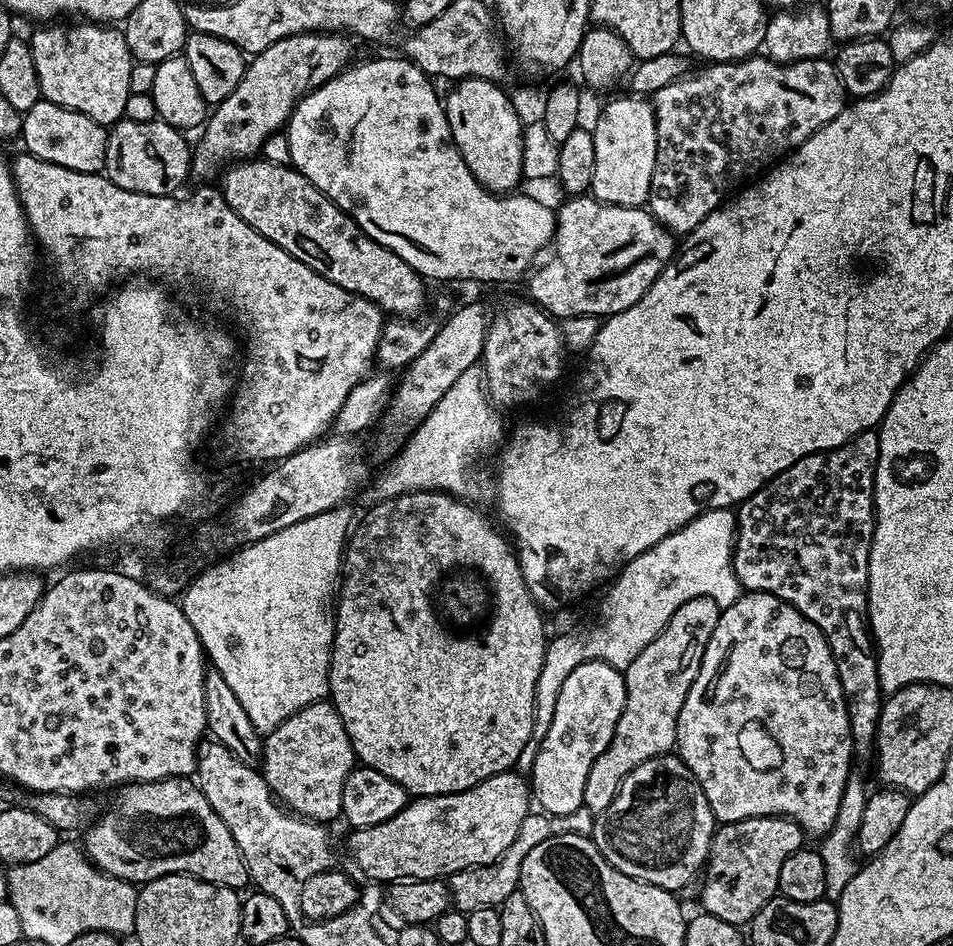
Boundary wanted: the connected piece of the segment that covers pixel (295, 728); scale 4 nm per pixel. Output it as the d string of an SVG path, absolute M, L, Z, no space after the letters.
M331 702L298 710L263 737L262 775L268 789L285 809L313 822L329 822L341 815L342 786L356 763L342 718Z

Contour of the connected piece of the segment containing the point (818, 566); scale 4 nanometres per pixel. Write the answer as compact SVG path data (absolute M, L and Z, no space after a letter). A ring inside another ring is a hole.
M875 431L859 432L850 442L846 442L834 450L815 452L798 462L794 462L794 466L790 466L785 472L778 474L770 483L765 484L763 488L759 488L749 500L739 505L736 512L736 531L734 533L734 547L732 550L732 569L738 578L741 589L750 592L765 592L786 601L787 604L793 604L807 620L814 622L814 626L818 626L818 630L822 630L822 634L830 646L832 657L836 663L838 682L842 682L842 694L844 695L844 701L848 707L848 717L850 718L852 751L857 761L871 761L873 759L876 750L876 731L880 721L880 710L884 707L886 696L886 693L880 689L874 641L868 627L868 563L870 562L870 550L872 549L872 531L876 529L872 485L876 475L879 441L879 435Z

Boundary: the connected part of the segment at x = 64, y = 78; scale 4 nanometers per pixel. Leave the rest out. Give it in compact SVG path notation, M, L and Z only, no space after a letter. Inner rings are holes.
M52 22L47 26L40 26L33 36L30 36L30 43L32 46L32 53L34 54L34 70L38 70L38 86L40 87L40 95L43 99L54 102L58 106L63 108L69 108L75 112L81 112L86 114L90 118L94 118L94 122L103 124L105 126L111 126L121 119L124 115L124 107L126 106L126 98L132 95L130 90L130 70L134 63L130 50L126 46L126 38L123 31L116 26L105 26L100 22L76 22L80 24L60 24L64 22Z

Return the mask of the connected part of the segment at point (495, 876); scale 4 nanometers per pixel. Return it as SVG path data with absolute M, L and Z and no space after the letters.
M530 814L522 822L518 830L518 838L510 842L504 855L499 856L492 864L484 864L481 868L467 868L447 877L446 883L452 894L453 905L465 914L478 910L482 906L491 908L499 906L506 898L510 898L512 892L517 891L522 874L522 862L526 862L526 854L530 854L534 846L546 842L546 838L550 835L552 832L549 817L544 814Z

